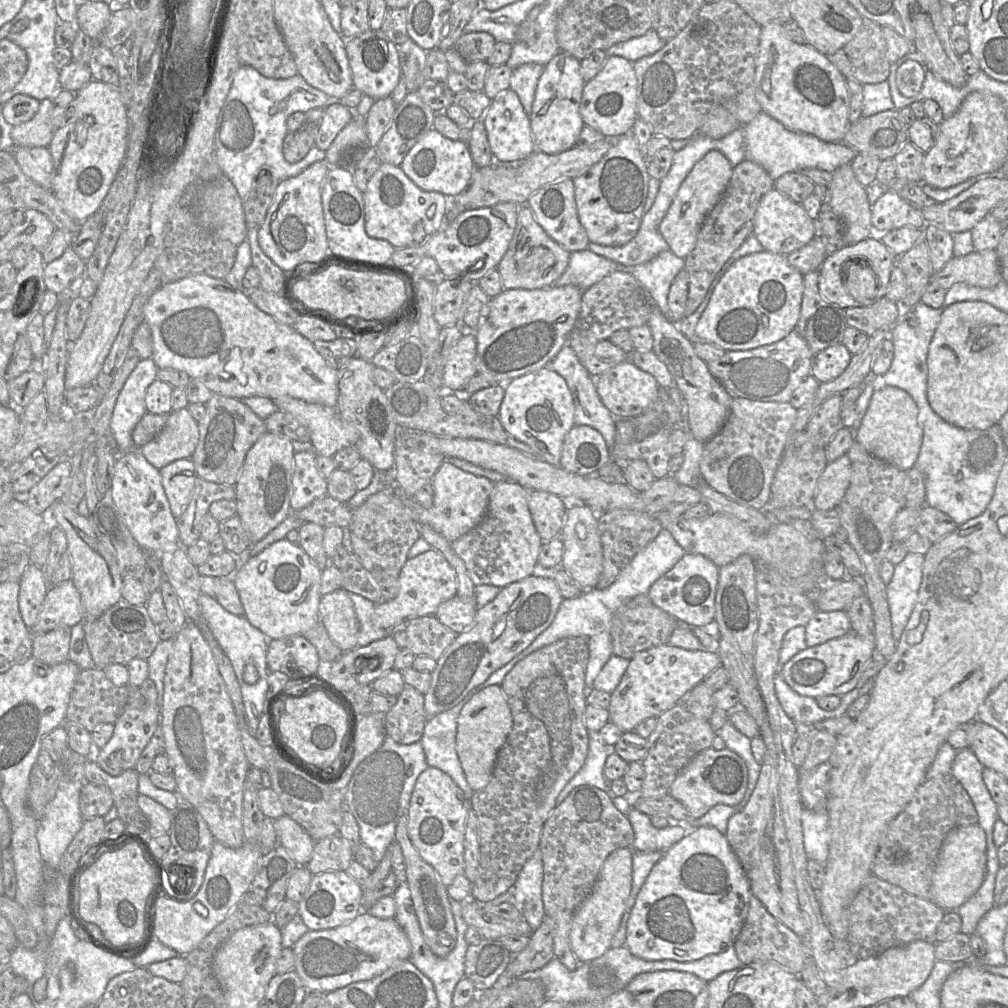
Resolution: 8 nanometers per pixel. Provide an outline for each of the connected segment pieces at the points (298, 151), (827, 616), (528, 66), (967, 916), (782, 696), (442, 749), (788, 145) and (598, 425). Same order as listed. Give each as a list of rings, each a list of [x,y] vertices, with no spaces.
[[[304,120],[295,131],[288,132],[283,140],[282,152],[288,163],[302,160],[315,145],[319,123]]]
[[[817,610],[805,627],[805,642],[808,647],[839,638],[851,631],[851,625],[845,610]]]
[[[525,63],[512,71],[509,89],[519,97],[525,112],[530,116],[535,98],[538,80],[544,66],[537,63]]]
[[[986,837],[986,858],[986,872],[981,886],[957,909],[961,917],[960,932],[968,936],[975,934],[980,919],[994,907],[995,880],[1001,865],[997,858],[997,847],[991,843],[991,837]]]
[[[780,674],[774,677],[777,699],[787,716],[801,729],[810,729],[814,724],[826,719],[844,715],[848,707],[861,695],[858,688],[841,696],[839,706],[825,711],[818,706],[816,699],[796,693]]]
[[[509,664],[508,666],[502,669],[499,668],[495,672],[493,672],[487,680],[473,688],[461,702],[459,702],[454,707],[440,712],[430,718],[427,719],[426,724],[423,729],[423,733],[420,739],[420,743],[423,747],[425,758],[428,766],[435,767],[440,769],[449,775],[453,781],[457,784],[457,786],[463,791],[464,796],[467,800],[470,801],[473,790],[469,786],[463,769],[461,767],[457,752],[456,752],[456,733],[457,733],[457,725],[458,725],[458,717],[463,708],[463,706],[472,698],[473,695],[484,689],[485,687],[491,685],[501,685],[506,674],[515,666],[515,664]]]
[[[763,111],[742,128],[746,159],[761,165],[774,181],[783,174],[808,168],[832,173],[840,166],[850,164],[857,154],[843,142],[824,142],[813,135],[790,131]]]
[[[569,336],[567,343],[545,367],[557,372],[565,379],[575,405],[575,425],[588,425],[595,428],[601,433],[607,446],[611,449],[615,439],[615,417],[601,401],[596,390],[595,377],[580,362],[569,344]]]

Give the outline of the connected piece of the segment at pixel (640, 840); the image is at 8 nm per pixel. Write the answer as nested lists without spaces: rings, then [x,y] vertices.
[[[635,808],[629,810],[627,817],[634,831],[633,851],[665,852],[685,836],[680,826],[655,828],[650,817]]]

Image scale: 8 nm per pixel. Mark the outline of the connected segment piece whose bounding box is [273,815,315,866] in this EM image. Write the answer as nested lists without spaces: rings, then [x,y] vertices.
[[[287,815],[273,821],[278,843],[288,851],[298,866],[306,866],[311,859],[315,841]]]

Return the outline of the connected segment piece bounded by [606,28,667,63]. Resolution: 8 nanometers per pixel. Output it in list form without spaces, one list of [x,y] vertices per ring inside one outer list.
[[[651,28],[644,35],[613,45],[606,50],[606,53],[608,56],[624,57],[634,63],[642,57],[656,53],[666,42],[658,36],[656,29]]]

